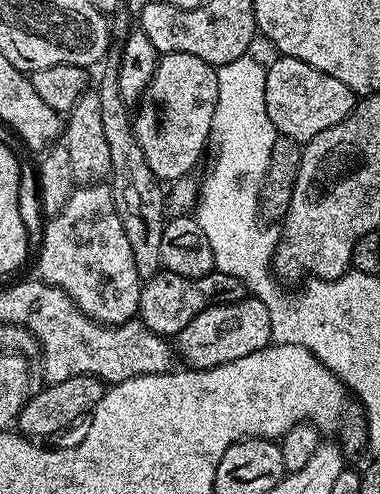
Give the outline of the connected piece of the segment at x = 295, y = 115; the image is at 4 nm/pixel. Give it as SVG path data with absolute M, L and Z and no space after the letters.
M280 55L275 59L279 60L266 65L265 106L280 137L296 142L312 140L321 130L337 126L355 109L357 97L345 82L337 82L337 78L329 78L329 74L292 56Z

